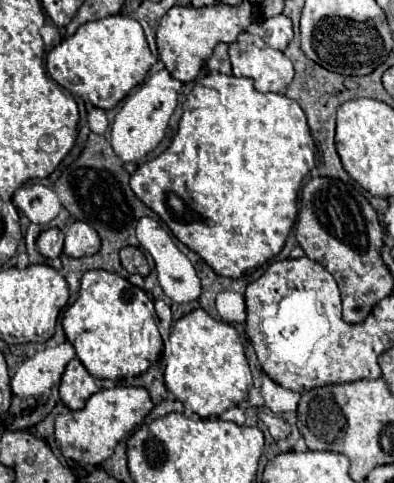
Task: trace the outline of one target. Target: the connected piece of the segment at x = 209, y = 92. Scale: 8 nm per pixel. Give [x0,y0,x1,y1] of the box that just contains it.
[130,72,314,278]

